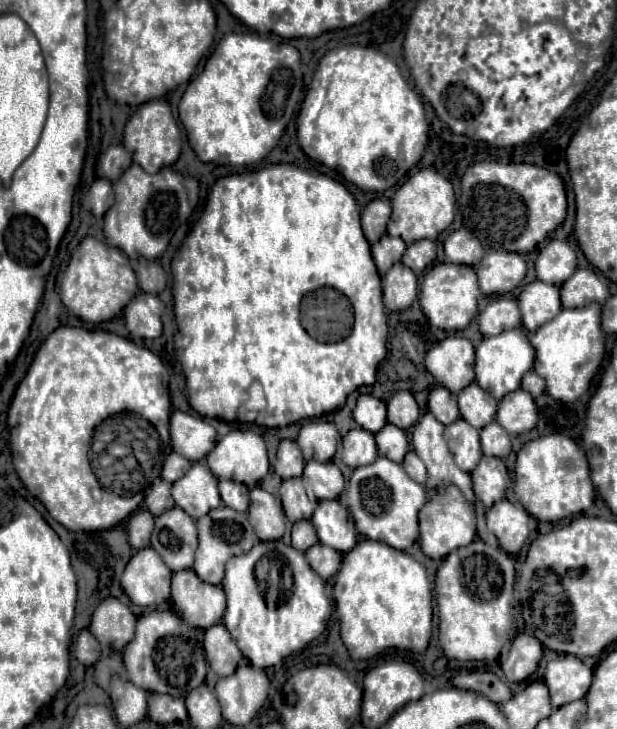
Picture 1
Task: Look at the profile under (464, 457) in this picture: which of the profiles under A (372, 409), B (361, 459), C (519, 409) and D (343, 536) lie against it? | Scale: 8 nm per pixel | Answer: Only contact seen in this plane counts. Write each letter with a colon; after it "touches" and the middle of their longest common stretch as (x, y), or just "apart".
A: apart
B: apart
C: apart
D: apart

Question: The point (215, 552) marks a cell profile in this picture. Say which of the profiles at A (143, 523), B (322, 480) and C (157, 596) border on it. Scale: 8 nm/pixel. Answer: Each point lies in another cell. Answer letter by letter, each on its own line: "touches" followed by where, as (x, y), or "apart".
A: apart
B: apart
C: apart

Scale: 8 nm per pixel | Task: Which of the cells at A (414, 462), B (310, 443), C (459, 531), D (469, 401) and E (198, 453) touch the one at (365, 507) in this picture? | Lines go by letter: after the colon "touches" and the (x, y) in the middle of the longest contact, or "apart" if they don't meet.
A: touches (409, 475)
B: apart
C: touches (418, 517)
D: apart
E: apart

